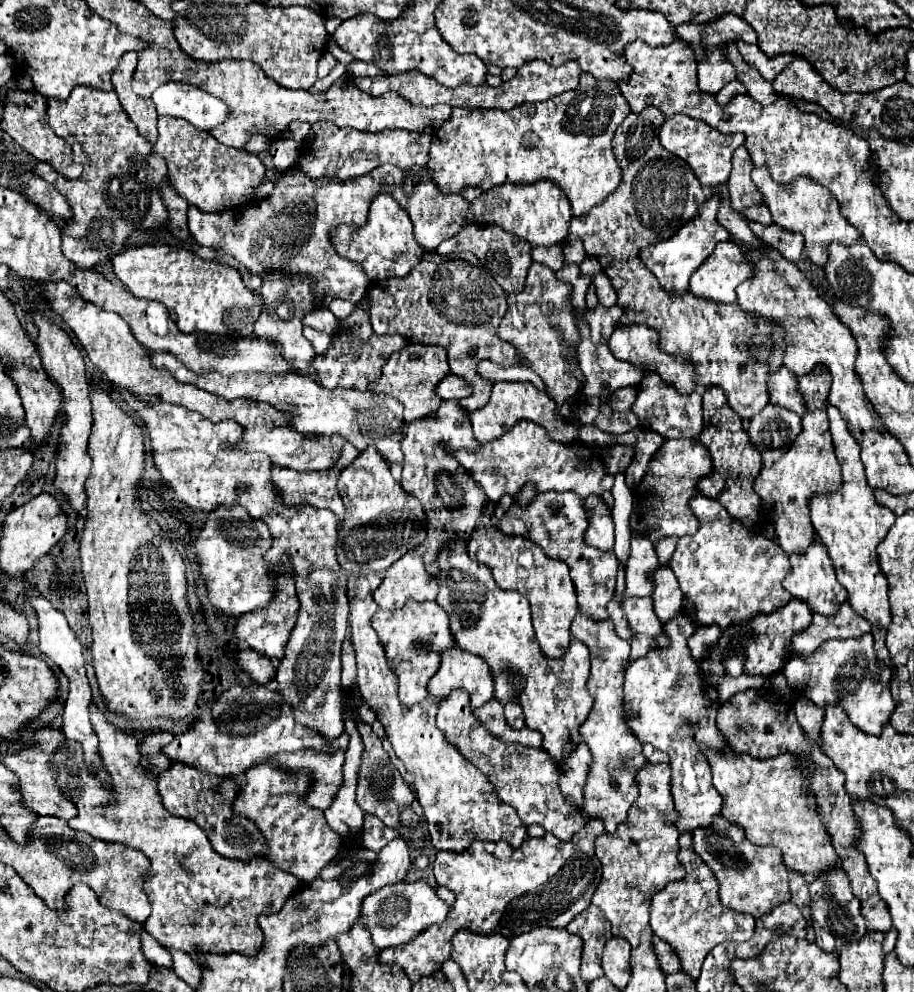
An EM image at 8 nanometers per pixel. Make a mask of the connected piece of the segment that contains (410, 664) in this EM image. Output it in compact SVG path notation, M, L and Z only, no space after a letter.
M408 602L402 610L378 610L372 616L372 628L376 630L388 666L398 678L398 698L404 706L418 704L426 698L428 680L436 674L440 652L456 646L454 636L450 634L448 614L436 602Z

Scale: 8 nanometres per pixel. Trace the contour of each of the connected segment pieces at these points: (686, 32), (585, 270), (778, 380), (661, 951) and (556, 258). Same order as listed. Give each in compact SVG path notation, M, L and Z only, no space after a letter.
M686 24L686 26L678 26L678 28L676 28L678 36L680 36L682 40L690 42L694 50L702 50L702 46L700 46L700 34L702 34L702 30L704 30L704 24L702 24L702 26Z
M586 256L584 262L580 264L580 272L582 274L588 274L588 276L594 276L600 272L600 258L598 256Z
M784 366L778 368L776 372L768 374L768 396L770 396L770 404L792 410L798 416L802 416L806 412L802 396L798 394L796 376L790 374Z
M654 936L652 942L654 942L654 952L656 952L656 956L658 956L658 962L660 962L662 972L670 974L670 972L682 970L682 968L680 968L680 962L678 962L678 956L674 954L674 950L670 948L668 942L660 940L658 936Z
M550 246L550 248L532 248L532 258L534 262L546 264L552 270L558 270L564 264L564 254L562 246Z

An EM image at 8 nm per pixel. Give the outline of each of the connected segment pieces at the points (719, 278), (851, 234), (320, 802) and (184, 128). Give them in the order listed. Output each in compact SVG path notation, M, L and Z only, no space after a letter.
M718 242L714 252L690 278L690 292L712 302L736 302L736 286L750 278L752 266L744 262L734 242Z
M762 166L762 168L752 170L752 180L758 186L758 190L762 192L764 202L770 208L774 222L784 226L786 230L792 230L792 232L798 232L804 236L804 250L814 264L818 264L818 266L826 264L828 246L832 242L850 246L850 244L862 240L858 230L854 230L854 226L850 226L850 222L842 216L838 202L830 196L830 192L826 188L822 188L818 182L814 182L812 178L798 176L790 184L780 184L780 182L774 182L768 166Z
M304 750L304 756L296 754L274 754L268 762L286 772L308 770L310 790L306 794L306 804L318 810L326 810L342 786L342 766L344 750L316 752Z
M164 116L164 120L158 122L158 142L154 144L154 154L166 160L170 186L188 204L194 204L206 212L222 212L242 206L244 196L266 180L264 164L258 156L248 154L246 150L228 148L214 140L208 132L190 126L182 118Z

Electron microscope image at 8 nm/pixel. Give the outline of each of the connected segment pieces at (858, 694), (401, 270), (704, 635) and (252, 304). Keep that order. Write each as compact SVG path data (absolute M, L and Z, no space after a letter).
M870 632L860 638L824 642L806 658L792 656L784 666L784 674L794 686L796 696L808 698L820 708L826 708L828 704L842 706L848 712L850 722L866 734L880 734L896 706L888 686L892 668L874 658L874 638Z
M378 194L378 198L374 198L368 210L368 222L362 228L350 230L346 226L340 226L338 230L334 230L332 244L342 258L360 264L372 282L384 282L410 274L410 270L426 252L414 238L414 226L408 212L398 202L394 202L390 194Z
M710 624L710 626L698 626L694 636L688 640L688 646L690 646L690 652L696 660L704 658L706 656L706 650L716 642L716 638L720 636L720 628L716 624Z
M164 244L130 248L114 256L112 268L136 298L162 302L178 330L184 334L208 332L226 336L230 332L238 332L240 338L244 338L252 334L254 322L262 310L262 296L250 292L234 268L202 260L182 248Z

